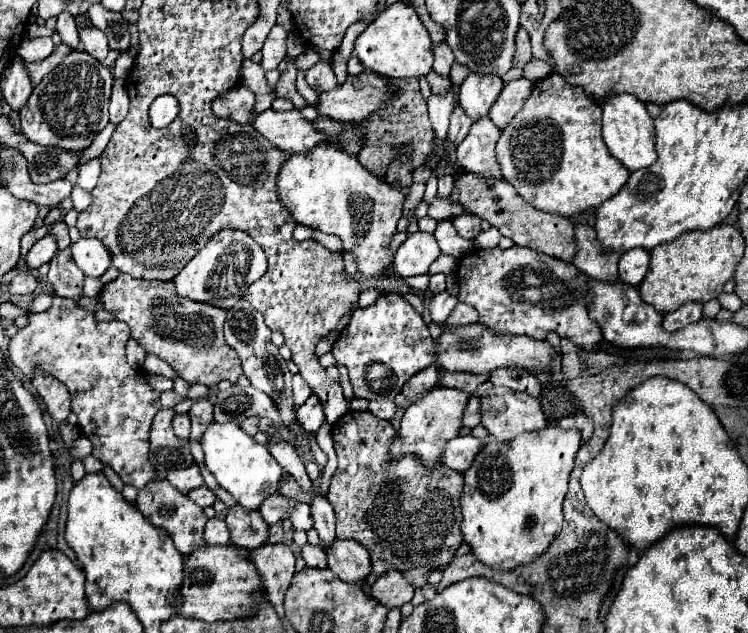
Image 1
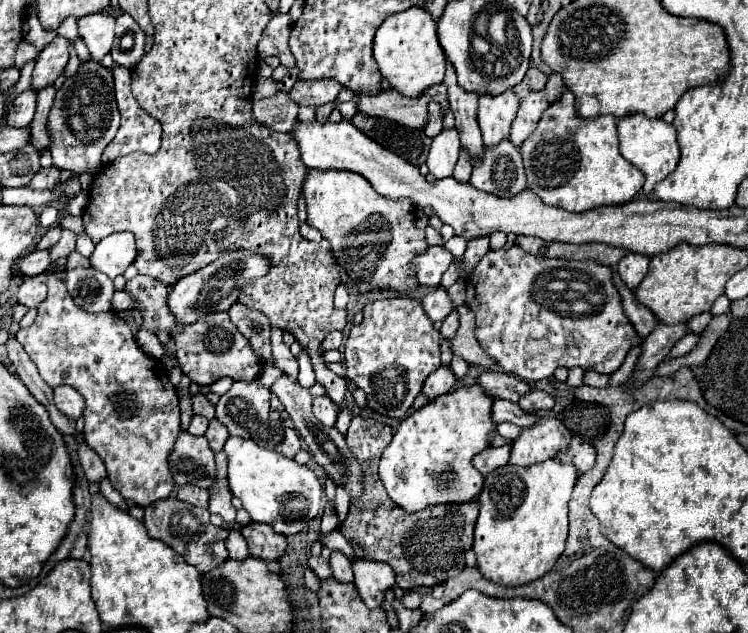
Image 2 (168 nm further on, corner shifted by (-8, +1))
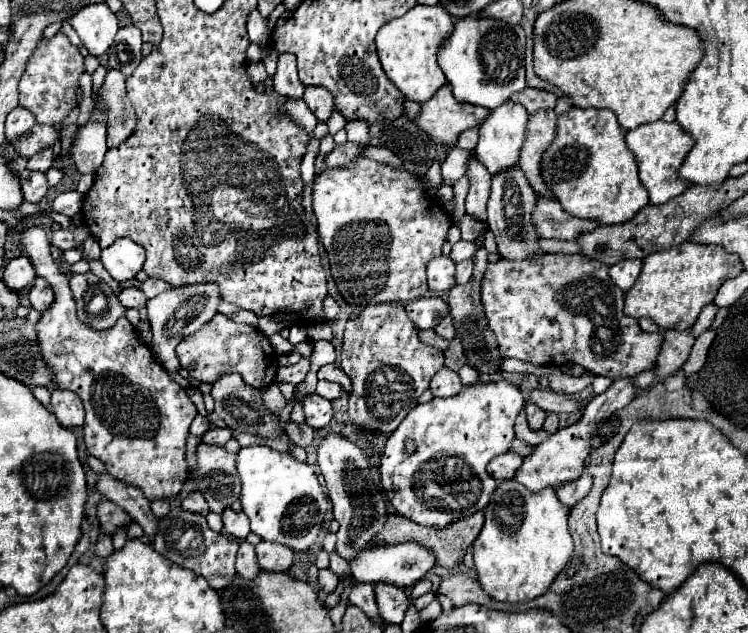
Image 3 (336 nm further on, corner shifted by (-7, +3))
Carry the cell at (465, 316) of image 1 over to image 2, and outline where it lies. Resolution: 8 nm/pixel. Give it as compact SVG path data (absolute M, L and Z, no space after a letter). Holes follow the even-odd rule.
M453 310L445 320L443 320L443 324L441 324L441 336L445 336L445 338L453 338L455 334L457 334L457 328L459 328L459 316L457 316L457 312Z

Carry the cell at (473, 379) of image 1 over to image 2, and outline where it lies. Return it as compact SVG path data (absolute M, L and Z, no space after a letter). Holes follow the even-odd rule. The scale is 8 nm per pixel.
M487 370L485 374L481 374L475 384L483 386L483 392L487 392L489 396L505 398L511 402L517 402L519 396L529 390L527 382L523 382L521 378L515 378L513 374L507 372L495 372L495 370Z

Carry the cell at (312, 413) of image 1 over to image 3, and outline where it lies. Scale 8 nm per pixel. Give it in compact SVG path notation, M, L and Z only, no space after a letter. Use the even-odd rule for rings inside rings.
M318 394L306 396L302 406L304 406L304 414L306 414L306 424L316 428L316 430L328 426L328 422L332 420L334 410L332 410L330 400L326 400L326 398L318 396Z

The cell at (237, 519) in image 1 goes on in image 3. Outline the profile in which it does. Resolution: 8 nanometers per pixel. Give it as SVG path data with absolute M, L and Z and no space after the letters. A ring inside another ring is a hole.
M262 540L256 546L256 554L258 554L258 564L262 570L270 570L270 572L286 572L292 562L294 562L294 552L282 544L272 544Z

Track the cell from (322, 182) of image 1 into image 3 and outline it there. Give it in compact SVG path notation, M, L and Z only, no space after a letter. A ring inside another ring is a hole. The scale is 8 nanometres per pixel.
M370 158L358 160L352 168L328 168L314 180L312 208L318 220L318 236L330 260L332 278L346 304L360 308L386 302L406 304L428 292L426 264L442 254L442 244L446 242L452 218L440 200L424 194L424 188L414 174Z

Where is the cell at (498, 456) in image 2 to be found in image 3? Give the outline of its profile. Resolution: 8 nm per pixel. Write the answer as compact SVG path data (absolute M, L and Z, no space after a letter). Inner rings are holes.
M508 452L508 454L502 454L502 456L494 458L488 464L488 472L496 480L510 480L510 478L514 478L514 474L520 466L522 466L522 456L518 456L516 452Z

